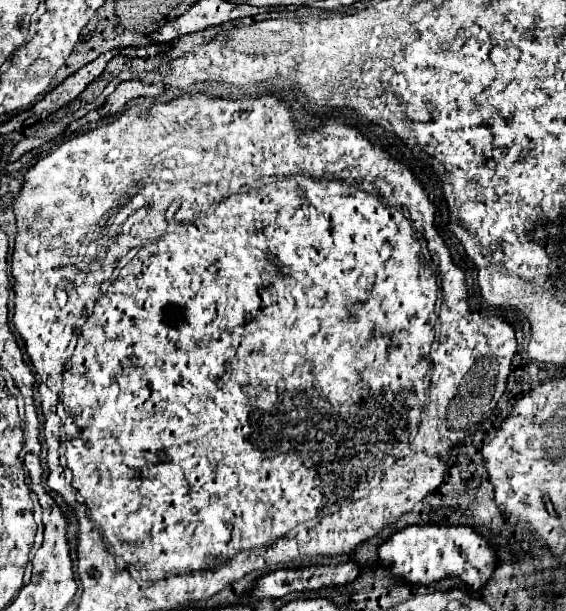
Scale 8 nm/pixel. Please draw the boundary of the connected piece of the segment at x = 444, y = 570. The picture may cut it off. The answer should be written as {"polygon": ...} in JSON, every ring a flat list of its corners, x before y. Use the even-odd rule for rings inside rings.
{"polygon":[[408,526,396,532,380,548,380,564,412,584,432,584,444,578,458,578,468,588,480,590,498,566,494,546,470,526]]}

